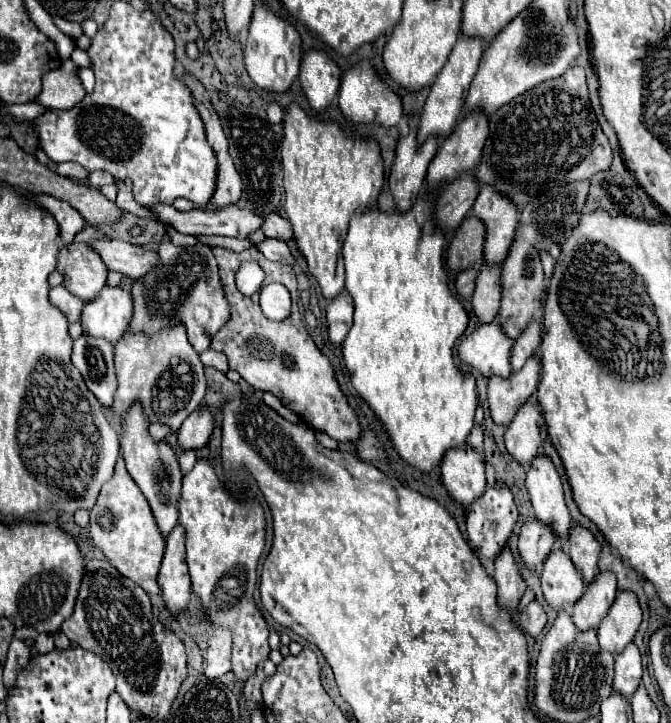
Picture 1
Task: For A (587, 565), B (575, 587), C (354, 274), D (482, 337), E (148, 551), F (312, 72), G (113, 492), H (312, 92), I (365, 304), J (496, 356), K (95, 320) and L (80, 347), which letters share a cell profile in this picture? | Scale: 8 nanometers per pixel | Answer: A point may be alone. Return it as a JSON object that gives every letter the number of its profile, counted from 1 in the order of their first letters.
{"A":1,"B":2,"C":3,"D":4,"E":5,"F":6,"G":5,"H":6,"I":3,"J":4,"K":7,"L":8}

